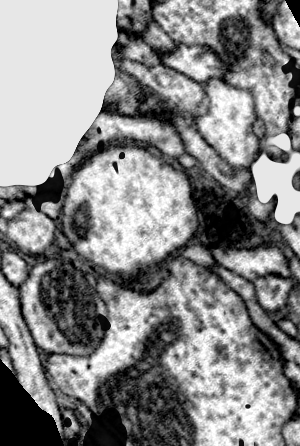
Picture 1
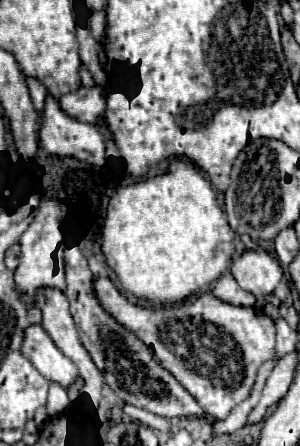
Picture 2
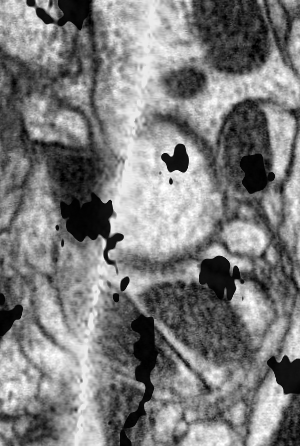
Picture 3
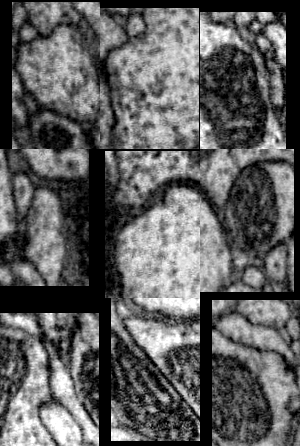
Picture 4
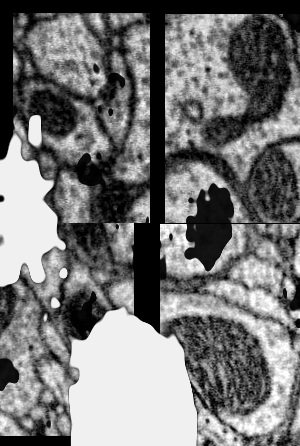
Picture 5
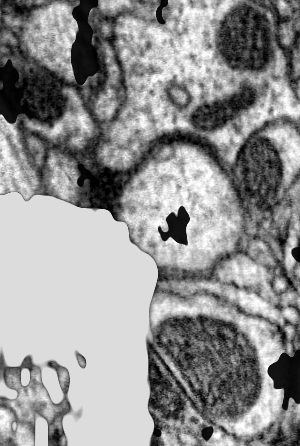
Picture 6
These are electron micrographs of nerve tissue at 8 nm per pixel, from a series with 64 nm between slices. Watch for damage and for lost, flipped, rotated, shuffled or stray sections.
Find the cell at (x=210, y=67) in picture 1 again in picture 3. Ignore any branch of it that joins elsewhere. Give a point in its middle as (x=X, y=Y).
(x=54, y=361)

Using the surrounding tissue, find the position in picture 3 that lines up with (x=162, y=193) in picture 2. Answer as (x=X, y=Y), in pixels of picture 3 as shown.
(x=147, y=160)

